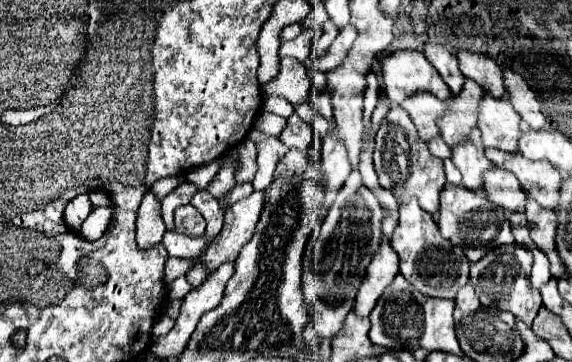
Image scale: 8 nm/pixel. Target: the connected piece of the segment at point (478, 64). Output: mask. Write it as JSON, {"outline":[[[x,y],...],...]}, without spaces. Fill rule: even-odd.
{"outline":[[[459,49],[457,57],[459,57],[459,69],[465,73],[465,77],[483,85],[481,86],[485,93],[483,101],[487,97],[493,97],[497,101],[509,103],[510,96],[503,83],[503,69],[491,57],[481,53],[469,53],[465,49]],[[487,85],[493,87],[492,91],[486,91]]]}

